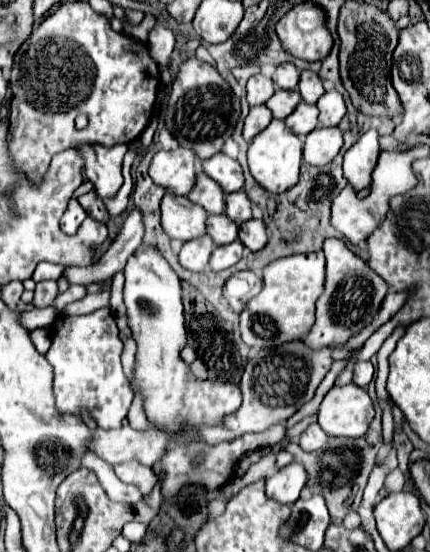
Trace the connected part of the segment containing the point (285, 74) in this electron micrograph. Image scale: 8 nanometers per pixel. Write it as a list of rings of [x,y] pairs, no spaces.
[[[285,62],[285,64],[279,64],[275,68],[275,74],[273,74],[273,82],[277,84],[277,88],[283,88],[283,90],[295,90],[297,88],[297,82],[299,82],[299,72],[293,64]]]

